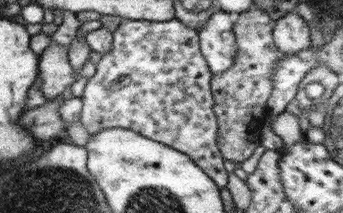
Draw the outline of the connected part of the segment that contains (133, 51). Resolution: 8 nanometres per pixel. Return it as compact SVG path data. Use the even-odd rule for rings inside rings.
M175 17L165 22L152 22L146 20L125 20L122 21L119 27L113 32L113 40L111 43L111 48L109 52L106 52L98 61L95 66L96 73L92 76L82 94L82 113L81 122L84 127L88 130L91 135L97 134L99 131L104 129L112 129L113 127L120 127L124 129L129 129L130 131L135 131L148 139L153 139L158 143L163 143L164 145L173 147L182 153L190 156L190 159L194 160L194 163L209 175L220 188L224 188L228 185L229 174L224 169L224 156L222 155L222 150L218 145L217 135L218 135L218 124L217 119L213 110L214 98L211 92L211 77L210 69L208 69L207 61L202 55L199 46L199 34L194 28L191 28L188 24L182 23L182 20L176 19Z

